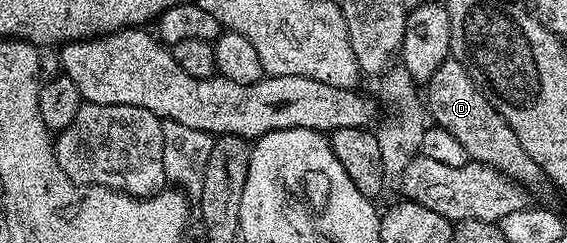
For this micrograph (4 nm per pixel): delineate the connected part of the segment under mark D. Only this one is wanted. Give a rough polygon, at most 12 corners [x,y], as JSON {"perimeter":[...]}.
{"perimeter":[[460,60],[427,81],[425,108],[474,163],[528,190],[541,166]]}

